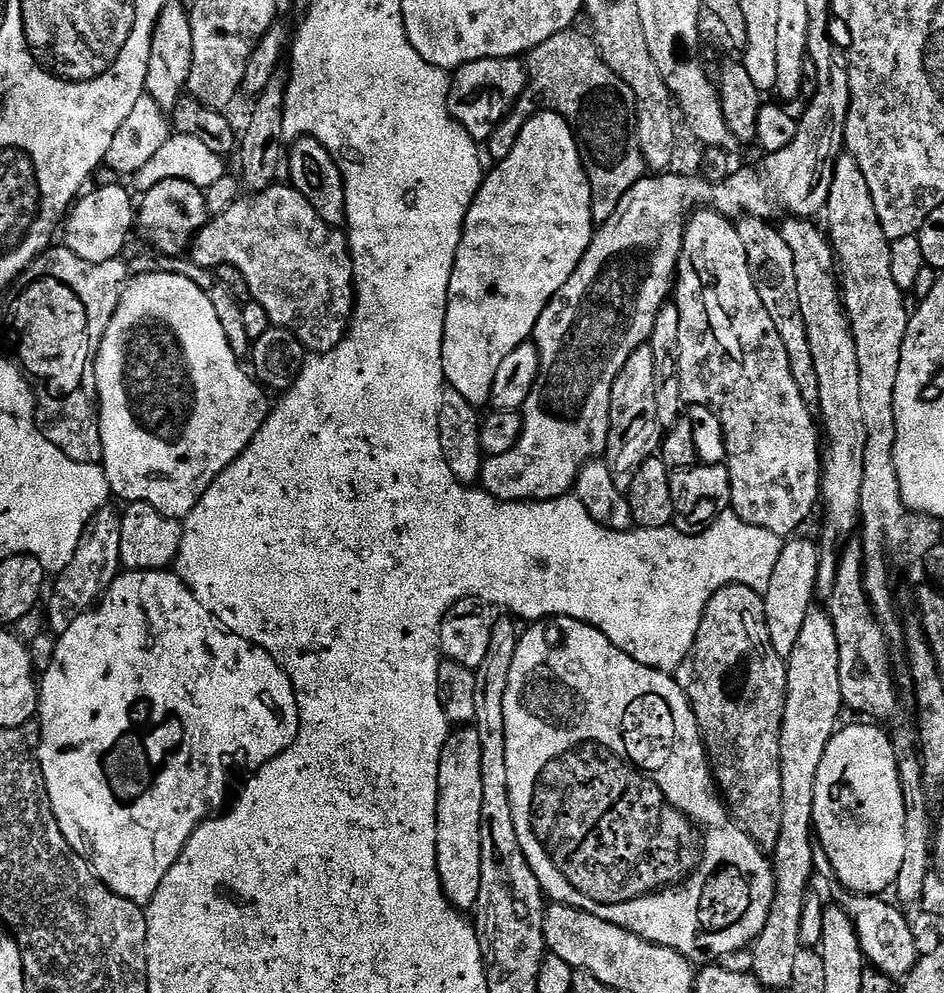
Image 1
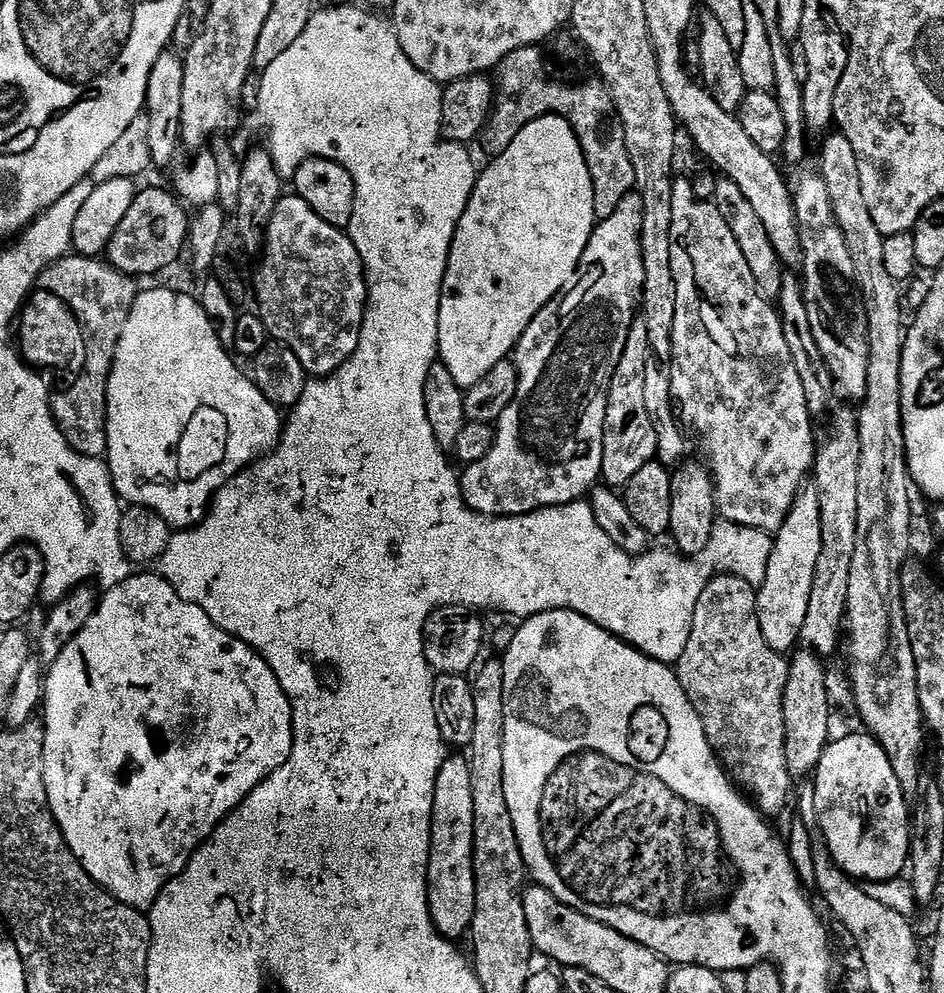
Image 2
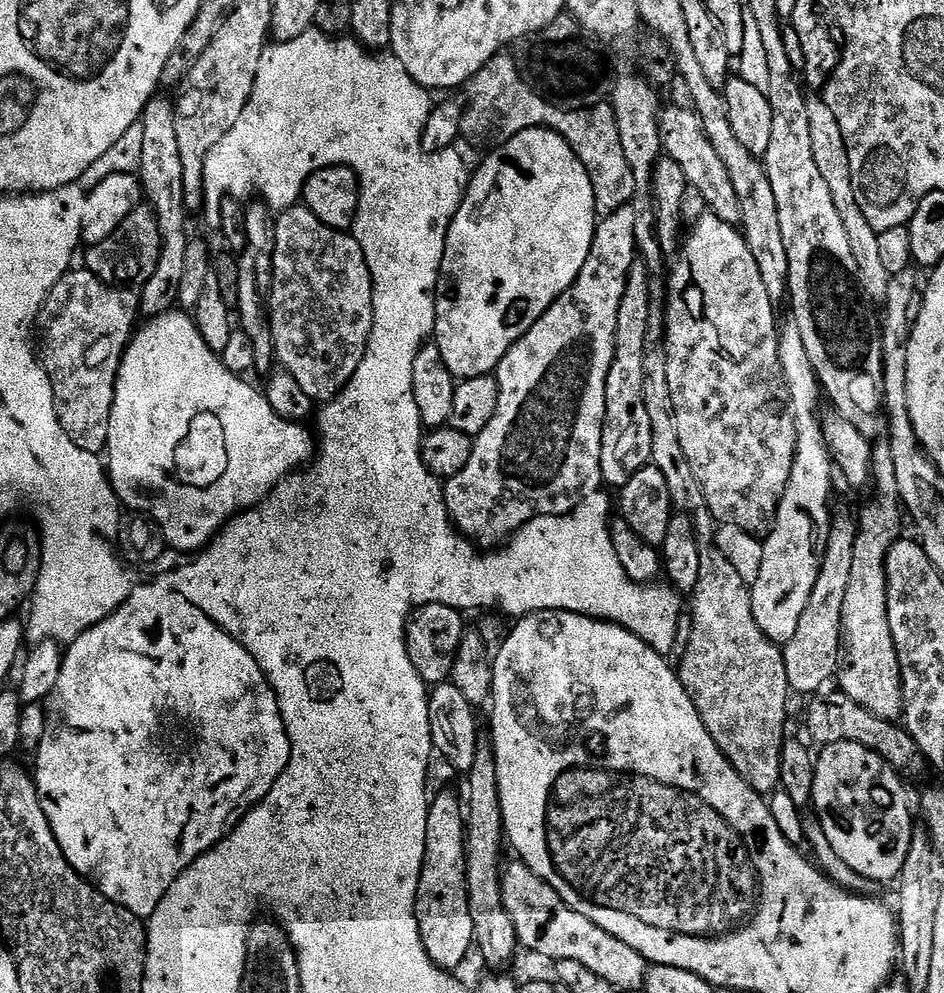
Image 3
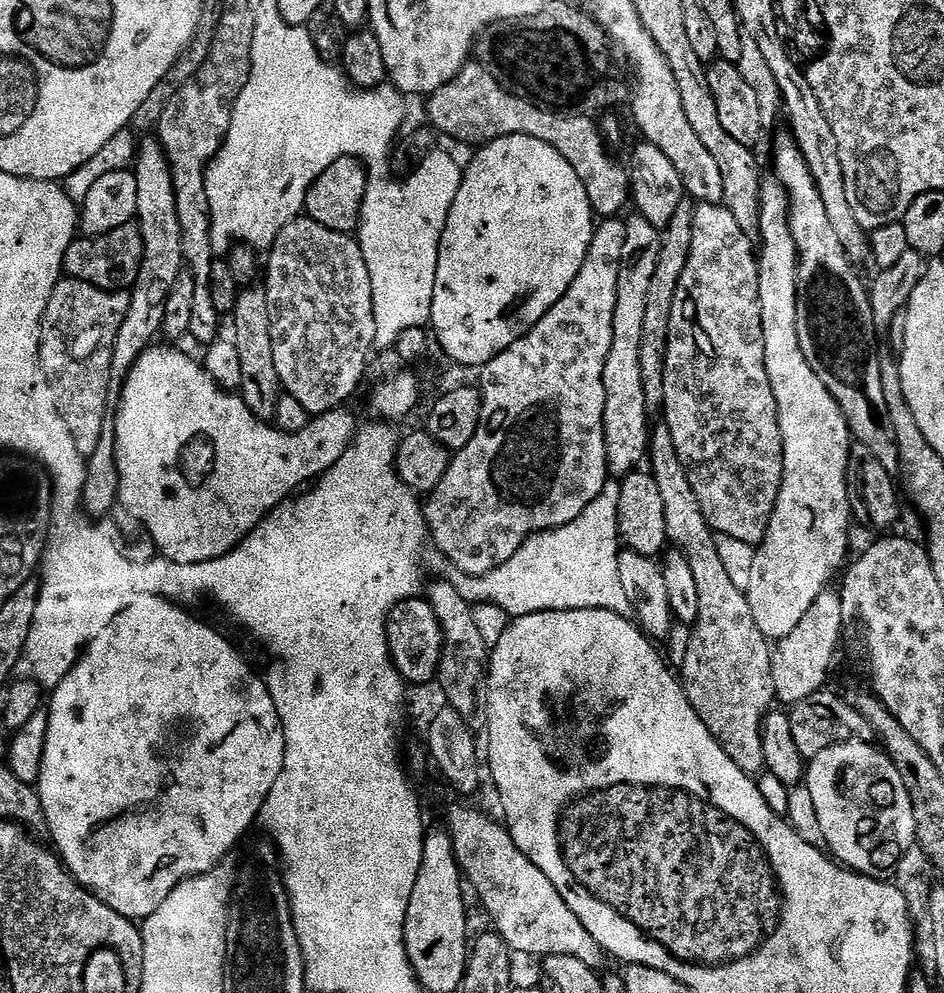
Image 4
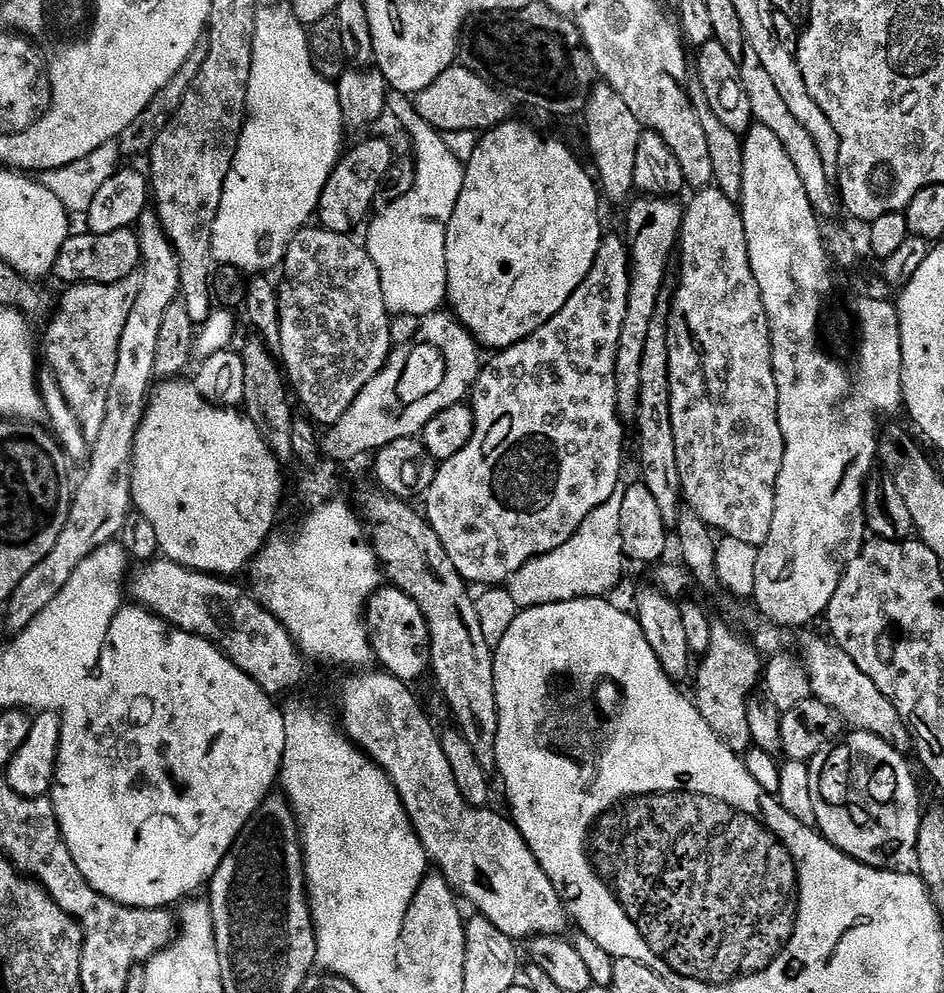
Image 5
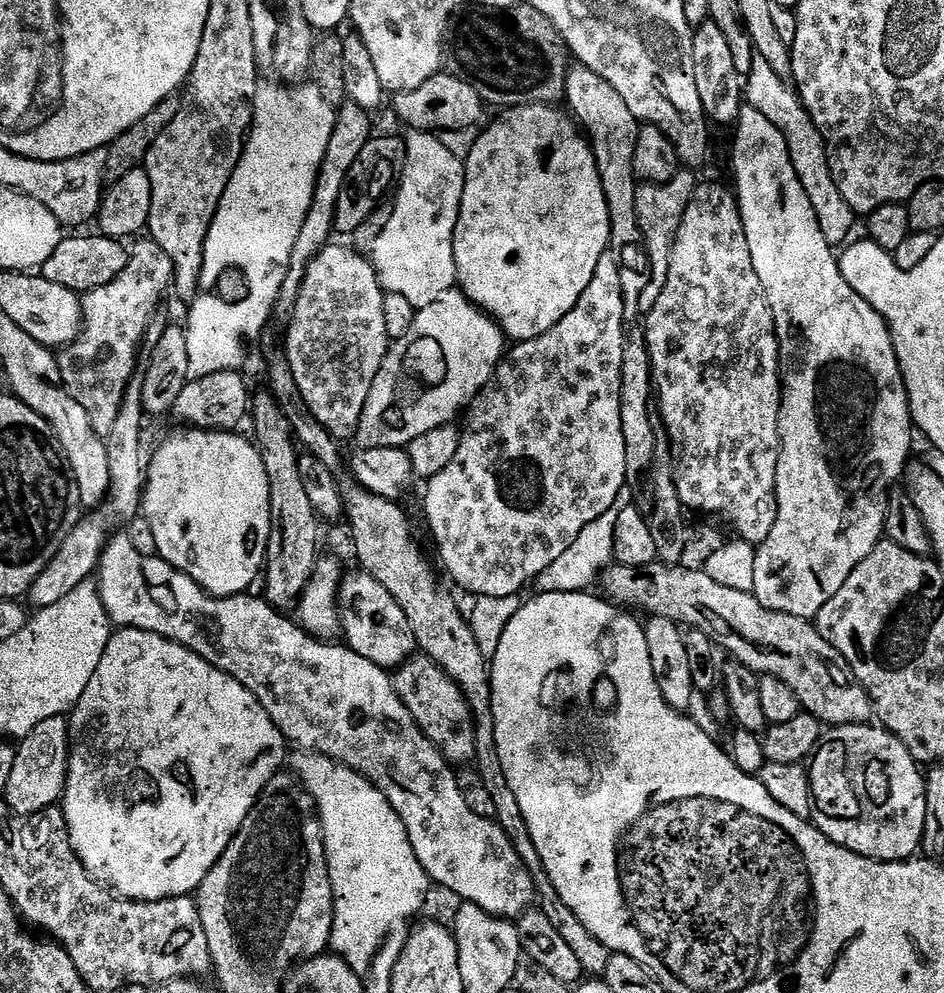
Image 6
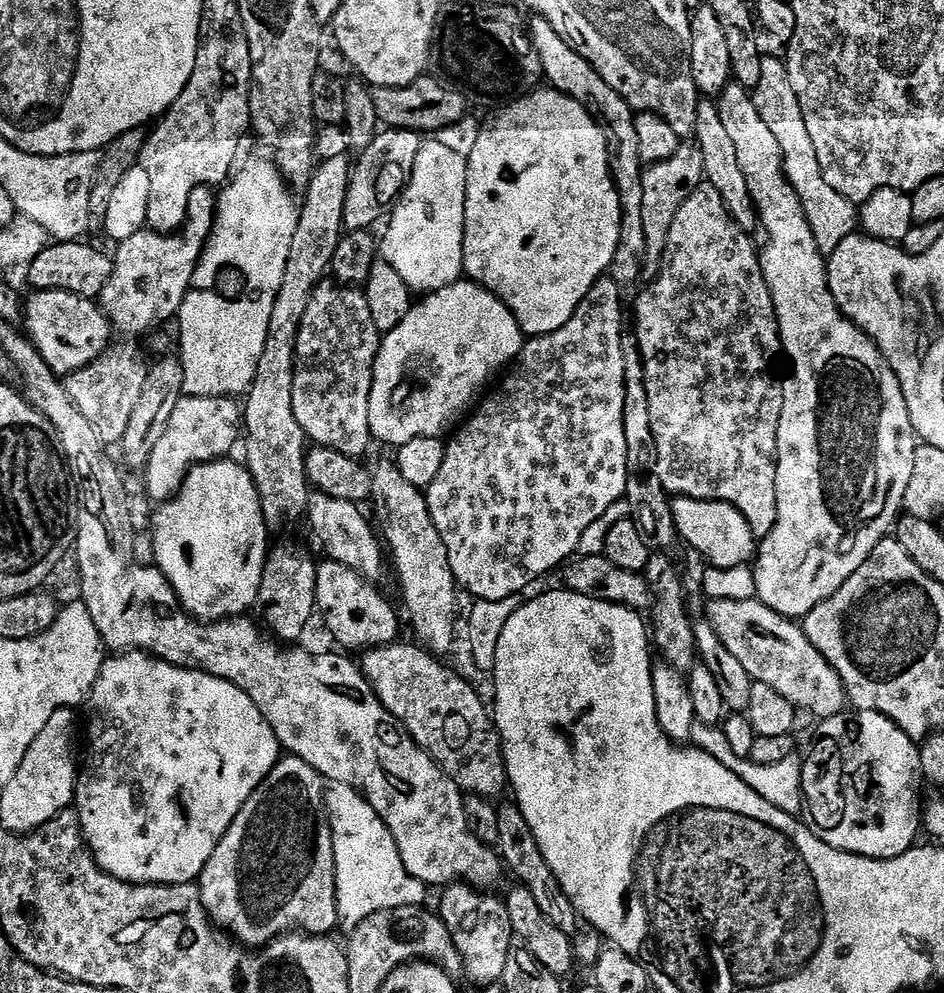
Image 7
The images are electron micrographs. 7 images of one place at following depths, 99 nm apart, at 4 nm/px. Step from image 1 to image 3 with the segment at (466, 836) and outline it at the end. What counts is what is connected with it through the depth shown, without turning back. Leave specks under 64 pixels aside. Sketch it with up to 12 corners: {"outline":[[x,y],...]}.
{"outline":[[431,797],[416,895],[428,957],[456,970],[476,935],[466,808]]}

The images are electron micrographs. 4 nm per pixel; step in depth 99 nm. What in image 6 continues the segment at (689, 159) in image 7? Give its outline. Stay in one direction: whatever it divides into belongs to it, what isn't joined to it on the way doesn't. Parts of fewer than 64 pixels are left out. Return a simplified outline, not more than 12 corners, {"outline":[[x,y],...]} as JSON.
{"outline":[[681,170],[636,189],[638,226],[650,258],[640,299],[658,302],[682,214],[694,198],[697,173]]}

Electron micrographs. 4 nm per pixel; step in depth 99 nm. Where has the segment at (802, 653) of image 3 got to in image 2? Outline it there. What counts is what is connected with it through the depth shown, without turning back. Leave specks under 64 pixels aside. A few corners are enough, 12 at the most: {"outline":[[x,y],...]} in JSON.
{"outline":[[855,407],[816,450],[822,554],[801,641],[828,658],[846,624],[858,542]]}

